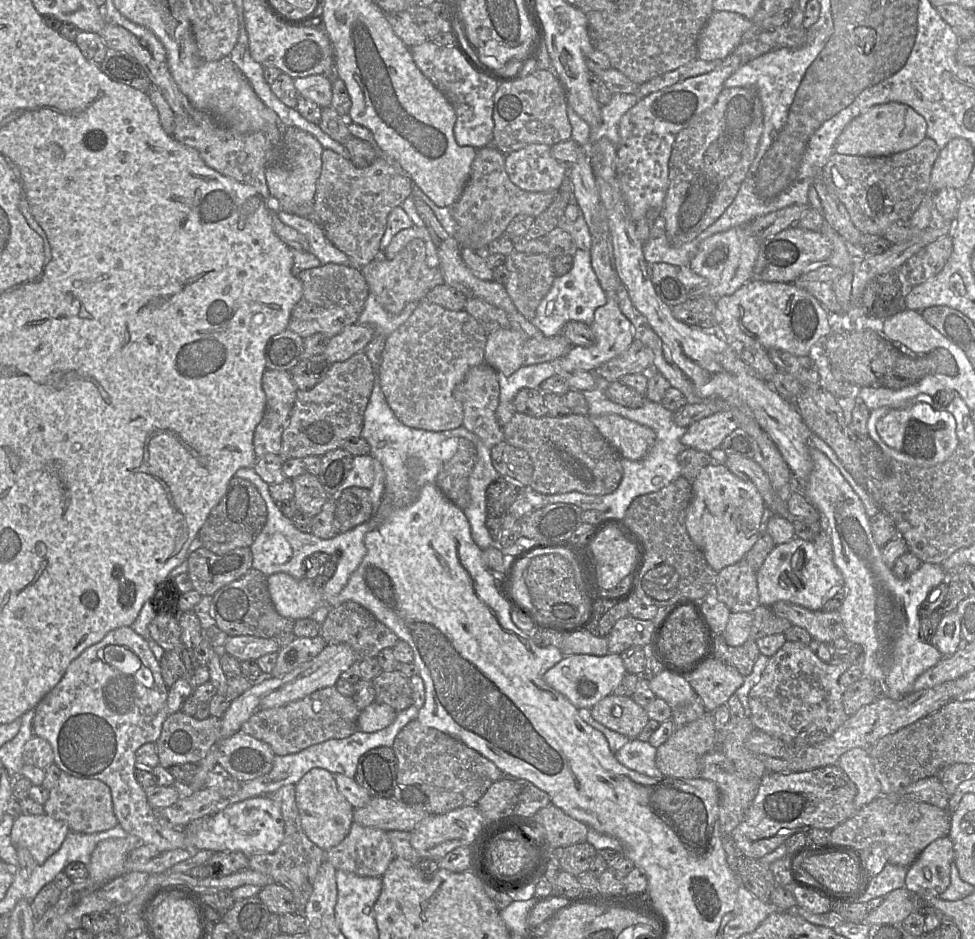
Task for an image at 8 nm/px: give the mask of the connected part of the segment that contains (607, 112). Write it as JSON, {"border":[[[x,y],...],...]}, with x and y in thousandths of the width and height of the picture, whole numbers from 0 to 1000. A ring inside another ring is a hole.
{"border":[[[651,100],[628,101],[626,109],[616,115],[617,131],[615,136],[608,143],[605,140],[606,154],[611,153],[617,147],[623,147],[634,160],[636,128],[655,106],[656,103],[653,103]]]}

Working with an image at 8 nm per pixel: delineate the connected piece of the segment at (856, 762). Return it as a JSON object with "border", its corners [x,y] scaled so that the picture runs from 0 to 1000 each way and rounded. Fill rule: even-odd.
{"border":[[[875,797],[862,805],[858,816],[879,838],[876,851],[879,862],[883,862],[904,846],[904,835],[897,826],[891,799]]]}

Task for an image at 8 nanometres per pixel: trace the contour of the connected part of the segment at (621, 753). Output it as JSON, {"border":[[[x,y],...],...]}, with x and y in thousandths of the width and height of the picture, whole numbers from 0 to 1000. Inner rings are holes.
{"border":[[[645,787],[644,790],[630,802],[631,807],[639,816],[669,829],[684,827],[673,816],[674,797],[664,789]]]}

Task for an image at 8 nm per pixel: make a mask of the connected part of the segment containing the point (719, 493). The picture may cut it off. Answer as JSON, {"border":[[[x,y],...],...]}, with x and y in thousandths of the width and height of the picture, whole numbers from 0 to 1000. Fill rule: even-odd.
{"border":[[[728,493],[710,513],[703,561],[708,574],[734,609],[758,599],[777,575],[785,536],[775,518],[753,506],[739,493]]]}

